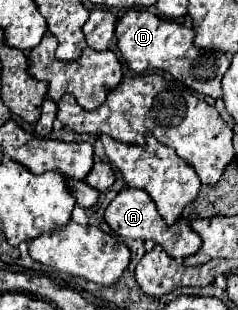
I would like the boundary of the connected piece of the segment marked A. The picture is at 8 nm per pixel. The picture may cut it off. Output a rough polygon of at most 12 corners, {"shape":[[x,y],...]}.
{"shape":[[139,188],[121,190],[105,222],[183,260],[201,248],[185,218],[167,226]]}

